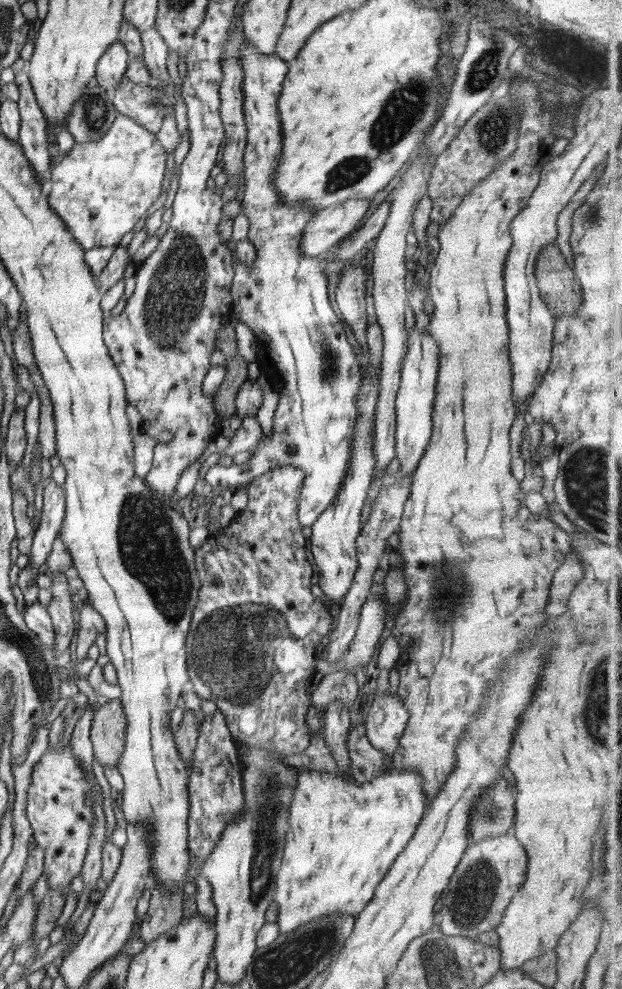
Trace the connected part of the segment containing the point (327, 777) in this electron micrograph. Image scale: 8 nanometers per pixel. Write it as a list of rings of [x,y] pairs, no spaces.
[[[300,768],[297,779],[297,788],[291,805],[288,835],[286,838],[286,849],[281,860],[280,868],[276,877],[276,890],[274,892],[273,901],[276,902],[279,910],[276,924],[279,928],[279,934],[292,934],[297,928],[325,917],[351,917],[356,919],[362,910],[367,906],[370,899],[374,896],[374,892],[378,883],[384,878],[384,875],[390,870],[392,863],[405,850],[408,842],[418,828],[419,822],[425,816],[425,797],[422,791],[423,779],[420,774],[412,773],[412,770],[402,770],[402,773],[387,773],[379,775],[377,778],[366,782],[361,786],[352,786],[346,783],[336,775],[326,773],[326,770],[310,770],[310,768]]]

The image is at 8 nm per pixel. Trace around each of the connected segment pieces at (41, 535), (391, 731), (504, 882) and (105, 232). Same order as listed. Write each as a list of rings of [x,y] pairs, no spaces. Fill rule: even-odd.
[[[50,477],[43,480],[43,508],[41,521],[35,531],[32,550],[28,552],[28,564],[19,573],[18,586],[24,592],[31,584],[32,578],[45,570],[45,563],[52,550],[52,544],[58,536],[65,515],[65,490]]]
[[[378,693],[372,700],[369,710],[364,713],[366,735],[372,746],[386,754],[398,751],[398,745],[400,745],[400,739],[404,734],[408,718],[410,718],[410,713],[408,713],[408,709],[404,707],[404,703],[398,695]]]
[[[512,832],[468,847],[442,896],[443,903],[436,911],[437,930],[451,937],[476,940],[478,934],[494,931],[514,894],[526,880],[527,860],[524,848]]]
[[[116,114],[110,128],[96,142],[75,143],[62,161],[53,168],[50,178],[48,204],[62,218],[65,227],[83,249],[106,248],[119,245],[126,232],[154,206],[162,194],[166,178],[166,148],[157,136],[124,114]]]

